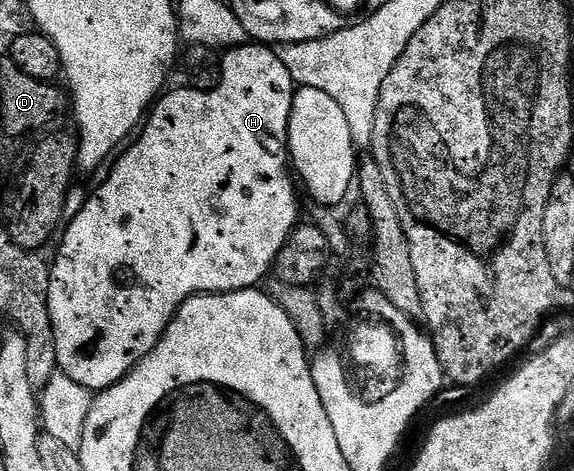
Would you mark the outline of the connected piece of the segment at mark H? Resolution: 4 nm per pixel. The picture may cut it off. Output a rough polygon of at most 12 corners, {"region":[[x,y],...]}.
{"region":[[267,44],[154,103],[50,263],[58,369],[116,386],[300,221]]}

